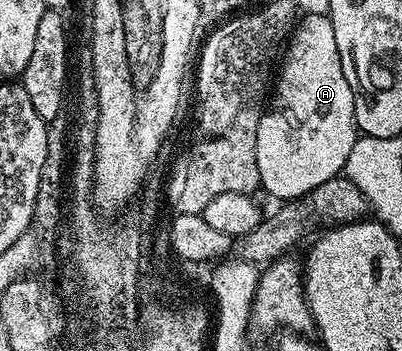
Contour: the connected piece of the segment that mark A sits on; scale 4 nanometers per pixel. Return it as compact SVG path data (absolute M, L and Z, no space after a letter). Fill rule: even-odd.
M299 16L276 73L272 107L263 112L260 127L256 127L256 167L260 167L261 188L278 197L279 202L302 197L345 170L359 136L354 124L352 87L348 87L344 67L340 67L336 31L332 31L329 16Z

